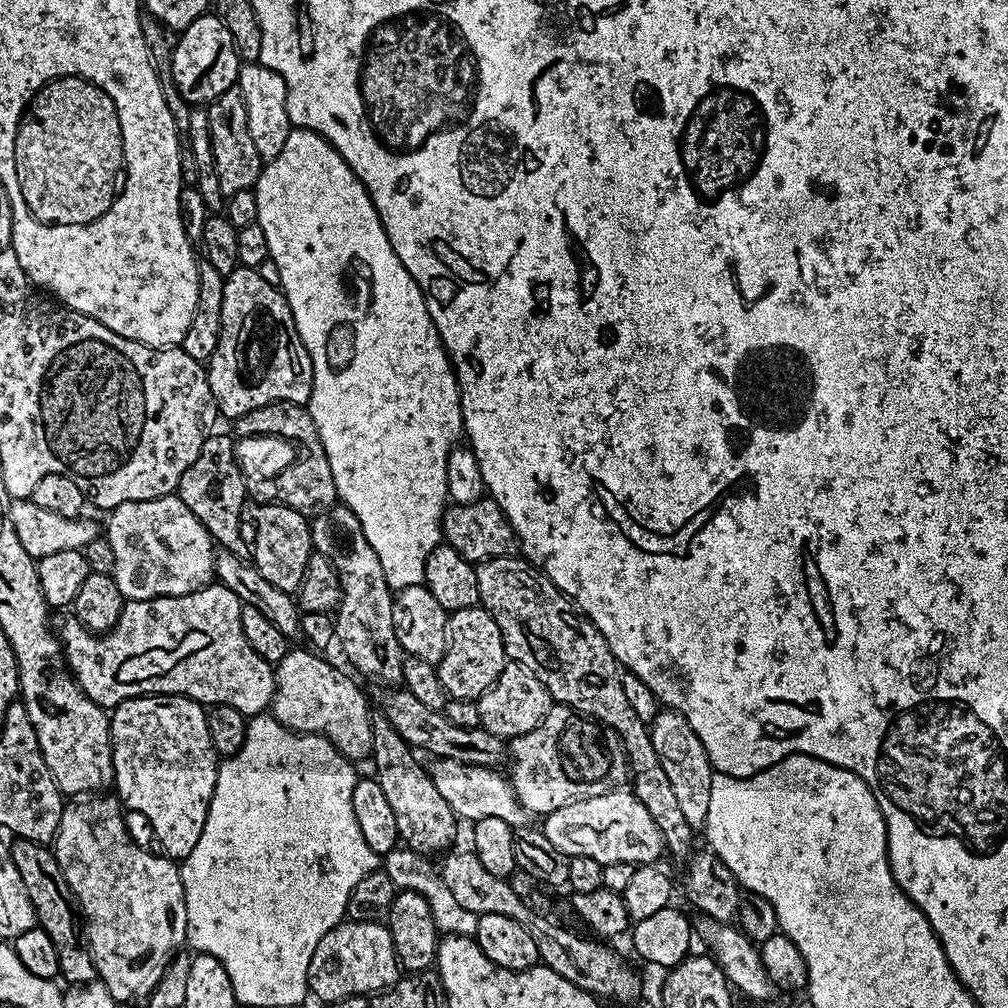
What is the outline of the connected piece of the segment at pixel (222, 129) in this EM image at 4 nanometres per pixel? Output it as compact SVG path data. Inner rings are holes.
M233 86L218 99L207 105L208 144L212 147L212 168L216 171L216 180L220 183L221 197L238 194L238 190L255 189L262 161L258 150L250 139L250 126L246 126L246 102L242 90Z

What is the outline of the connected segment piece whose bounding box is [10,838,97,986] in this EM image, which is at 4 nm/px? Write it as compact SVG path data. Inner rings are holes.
M19 838L13 839L10 847L14 866L18 866L22 886L26 886L30 906L34 908L36 923L46 934L50 934L50 942L54 942L54 950L58 950L60 976L68 979L67 983L72 986L93 983L97 979L96 967L92 961L92 952L88 949L82 913L76 903L76 895L70 890L58 866L55 851L51 847L35 844L33 840Z

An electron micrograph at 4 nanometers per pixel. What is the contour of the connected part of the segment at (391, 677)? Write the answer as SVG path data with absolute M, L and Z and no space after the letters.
M336 502L323 514L311 517L312 547L336 567L340 579L340 602L334 609L335 643L344 656L364 676L373 676L384 686L396 686L402 681L404 647L394 634L392 617L393 589L388 587L382 564L362 534L356 515L345 504Z

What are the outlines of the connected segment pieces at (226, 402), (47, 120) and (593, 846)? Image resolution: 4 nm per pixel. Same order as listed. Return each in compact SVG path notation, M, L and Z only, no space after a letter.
M237 267L230 275L224 278L224 289L222 290L222 330L218 334L218 346L214 350L211 360L207 361L206 371L212 396L216 400L216 411L221 417L229 416L229 421L234 422L240 416L244 416L250 410L258 410L267 404L274 402L294 402L295 404L307 405L312 393L312 363L310 354L302 342L302 338L296 329L294 314L290 310L288 300L284 297L283 291L279 287L270 285L261 277L257 269Z
M58 76L32 97L14 138L14 170L34 218L53 226L89 224L112 205L124 166L116 107L94 82Z
M617 790L597 796L587 796L581 800L571 800L543 817L542 830L546 838L550 838L550 842L554 842L554 846L558 846L558 850L562 850L565 856L594 858L603 865L610 862L626 862L634 865L656 864L659 856L663 857L666 852L664 836L658 830L658 826L654 826L654 818L650 818L646 806L642 806L642 802L638 802L638 798L630 790Z

